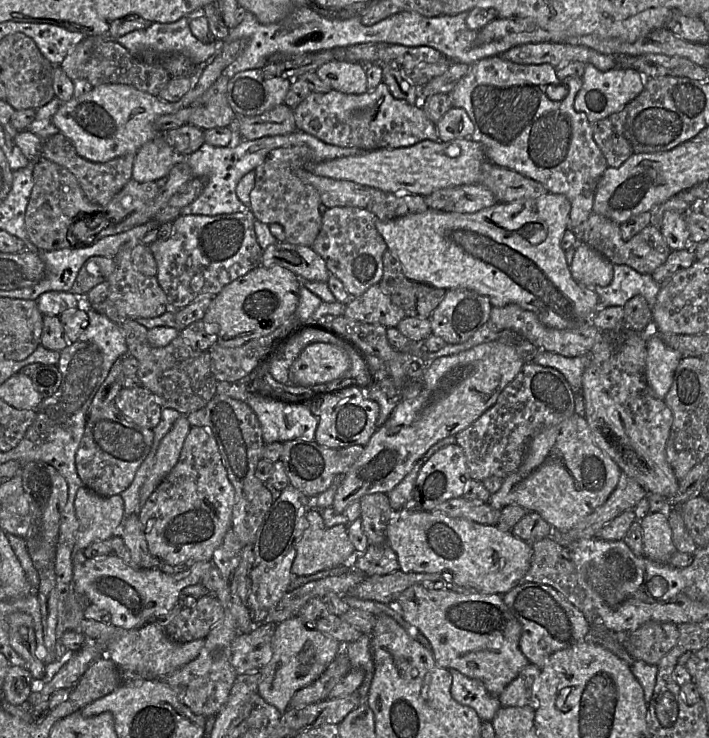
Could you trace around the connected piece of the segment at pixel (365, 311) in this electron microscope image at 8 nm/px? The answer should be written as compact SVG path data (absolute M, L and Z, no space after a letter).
M379 284L372 285L358 297L350 297L344 316L365 323L381 324L386 329L396 327L406 317L404 310L391 301Z

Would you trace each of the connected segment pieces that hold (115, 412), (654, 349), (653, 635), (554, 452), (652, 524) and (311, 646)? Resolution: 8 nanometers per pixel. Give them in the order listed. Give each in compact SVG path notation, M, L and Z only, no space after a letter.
M111 403L88 415L83 436L75 453L75 466L83 484L108 497L122 493L148 455L154 438L153 429L135 424Z
M659 336L646 339L646 343L647 382L653 393L664 400L673 383L674 373L683 355L665 345Z
M649 621L628 634L624 648L634 660L655 665L676 645L678 626L673 623Z
M575 413L563 422L534 434L528 442L519 468L503 479L502 486L491 494L487 503L499 510L507 505L522 506L528 512L537 512L550 524L552 532L565 532L607 501L616 488L620 475L619 466L596 445L586 418Z
M656 512L636 520L640 522L643 531L644 556L652 562L668 564L677 550L666 515Z
M298 615L280 622L272 639L272 657L260 669L259 695L283 714L289 708L292 696L317 680L342 648L342 644L332 636L305 626Z

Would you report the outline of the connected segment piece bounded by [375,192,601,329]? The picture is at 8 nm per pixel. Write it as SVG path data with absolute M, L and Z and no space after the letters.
M548 192L536 198L497 203L473 213L427 209L402 217L376 219L378 232L387 248L395 253L404 275L413 281L445 290L468 289L487 296L493 307L517 304L537 315L546 326L572 329L591 322L601 308L598 294L574 279L566 261L561 239L569 227L571 203L563 194Z

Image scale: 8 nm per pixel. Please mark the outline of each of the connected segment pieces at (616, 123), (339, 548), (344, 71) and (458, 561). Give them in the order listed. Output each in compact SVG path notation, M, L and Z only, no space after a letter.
M624 107L620 111L592 123L594 139L603 152L609 167L621 166L634 153L624 136L626 117L627 109Z
M320 510L308 511L307 528L297 543L297 555L292 564L294 576L307 576L344 564L356 549L351 543L346 525L326 527Z
M331 60L316 70L317 76L332 89L347 94L361 94L367 89L366 66L360 62Z
M406 507L399 519L388 523L386 538L403 572L450 572L454 584L481 594L504 595L523 582L533 556L532 545L516 537L511 530L450 517L442 512Z

